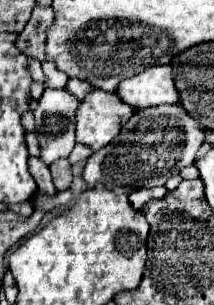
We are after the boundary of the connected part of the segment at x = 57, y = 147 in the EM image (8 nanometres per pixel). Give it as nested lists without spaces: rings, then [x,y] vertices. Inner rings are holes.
[[[46,88],[36,116],[36,136],[40,142],[40,158],[46,164],[52,164],[60,158],[66,158],[74,148],[74,126],[76,110],[80,100],[72,96],[66,88]]]

